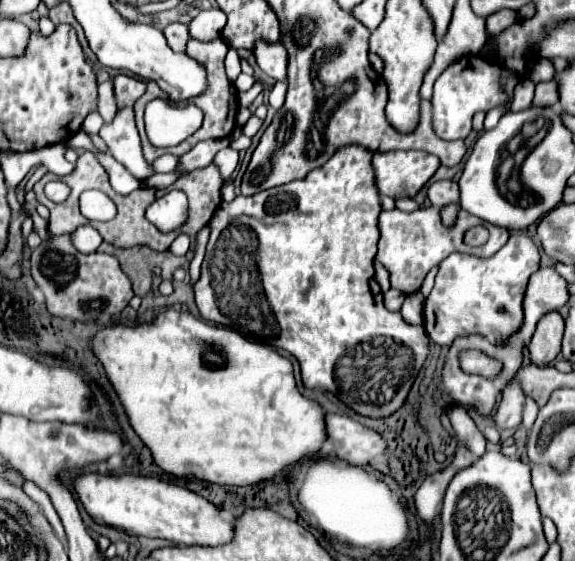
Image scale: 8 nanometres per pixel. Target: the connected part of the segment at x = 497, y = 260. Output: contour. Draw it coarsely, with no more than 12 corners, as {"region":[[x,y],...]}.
{"region":[[516,233],[492,257],[452,253],[424,303],[442,347],[482,335],[492,345],[524,321],[540,269]]}

